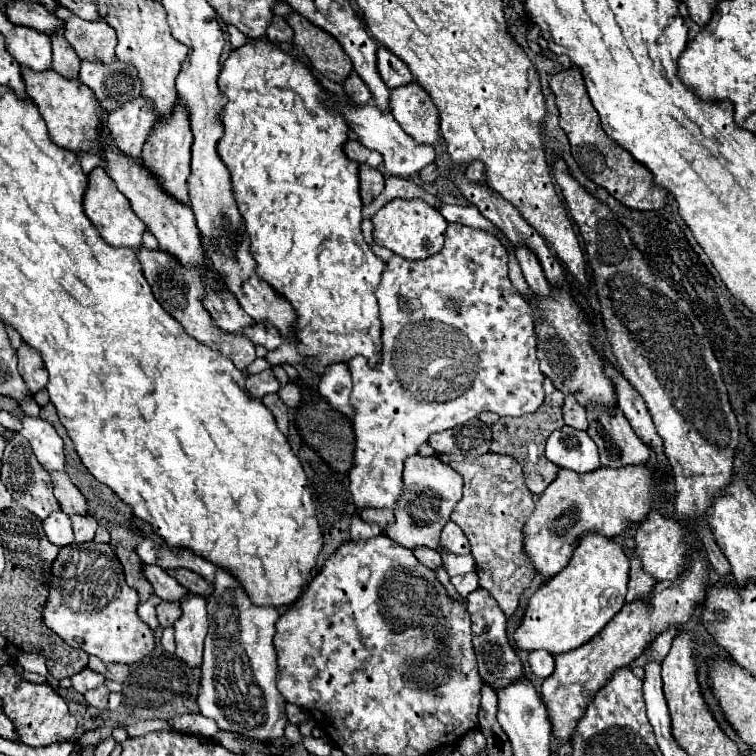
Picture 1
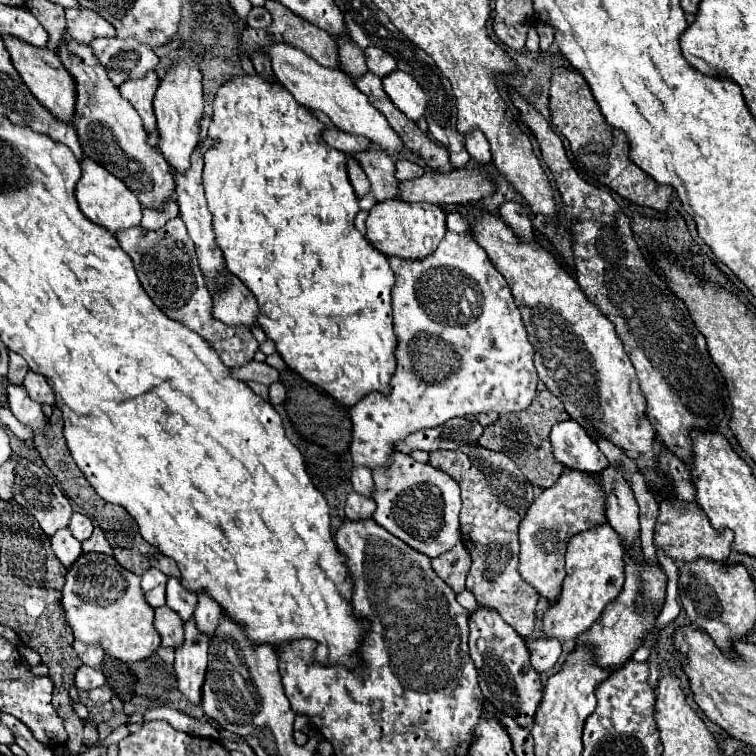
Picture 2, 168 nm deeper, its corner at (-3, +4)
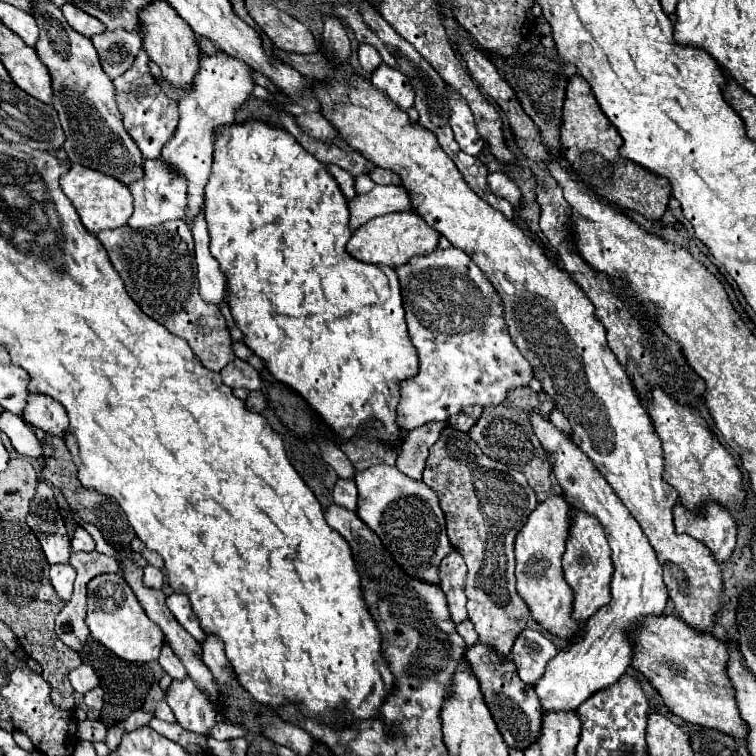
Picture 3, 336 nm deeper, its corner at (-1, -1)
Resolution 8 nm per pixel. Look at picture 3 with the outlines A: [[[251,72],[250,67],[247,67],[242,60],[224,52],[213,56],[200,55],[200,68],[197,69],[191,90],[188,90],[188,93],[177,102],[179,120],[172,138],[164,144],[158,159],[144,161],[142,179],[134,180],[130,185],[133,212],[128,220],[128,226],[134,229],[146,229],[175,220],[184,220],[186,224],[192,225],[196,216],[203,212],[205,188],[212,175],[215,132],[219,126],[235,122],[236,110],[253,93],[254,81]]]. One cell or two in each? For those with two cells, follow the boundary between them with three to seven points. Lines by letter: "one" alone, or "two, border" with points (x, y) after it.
A: two, border (158, 158), (185, 181), (186, 204), (183, 219)

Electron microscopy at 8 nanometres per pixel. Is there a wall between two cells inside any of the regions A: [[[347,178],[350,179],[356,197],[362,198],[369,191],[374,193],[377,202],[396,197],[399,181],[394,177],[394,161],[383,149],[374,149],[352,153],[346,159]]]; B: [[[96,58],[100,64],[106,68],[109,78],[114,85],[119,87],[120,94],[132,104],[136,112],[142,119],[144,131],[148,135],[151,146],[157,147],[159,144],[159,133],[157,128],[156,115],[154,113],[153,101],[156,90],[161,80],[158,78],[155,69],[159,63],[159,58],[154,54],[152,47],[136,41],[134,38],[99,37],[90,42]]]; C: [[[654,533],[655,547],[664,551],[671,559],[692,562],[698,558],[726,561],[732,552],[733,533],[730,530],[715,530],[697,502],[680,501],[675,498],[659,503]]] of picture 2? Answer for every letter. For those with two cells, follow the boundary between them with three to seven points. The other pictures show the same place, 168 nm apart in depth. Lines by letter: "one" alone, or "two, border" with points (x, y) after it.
A: two, border (350, 156), (361, 167), (371, 190)
B: two, border (154, 70), (148, 70), (141, 77), (127, 79), (119, 87)
C: one

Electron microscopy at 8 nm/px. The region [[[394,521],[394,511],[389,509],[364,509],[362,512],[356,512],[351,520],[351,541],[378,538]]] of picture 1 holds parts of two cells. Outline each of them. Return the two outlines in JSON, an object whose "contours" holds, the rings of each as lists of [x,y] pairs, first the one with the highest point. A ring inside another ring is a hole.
{"contours":[[[[364,509],[359,515],[364,522],[379,525],[384,531],[395,521],[394,511],[389,509]]],[[[359,512],[353,515],[350,526],[351,541],[366,541],[370,540],[370,538],[378,538],[383,533],[384,530],[381,529],[381,526],[364,522],[364,520],[360,518]]]]}

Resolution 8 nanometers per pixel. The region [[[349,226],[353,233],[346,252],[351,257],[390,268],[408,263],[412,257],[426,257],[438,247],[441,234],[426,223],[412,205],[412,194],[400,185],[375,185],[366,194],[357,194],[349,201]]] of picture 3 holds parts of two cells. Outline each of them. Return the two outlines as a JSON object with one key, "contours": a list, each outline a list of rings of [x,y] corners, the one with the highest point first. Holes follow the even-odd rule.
{"contours":[[[[375,185],[366,194],[357,194],[349,201],[349,226],[358,229],[373,217],[413,210],[412,194],[400,185]]],[[[415,210],[388,213],[373,217],[353,230],[352,236],[346,243],[346,252],[363,263],[395,268],[405,265],[412,257],[430,255],[437,249],[440,237],[441,234],[428,225],[419,213],[415,213]]]]}

